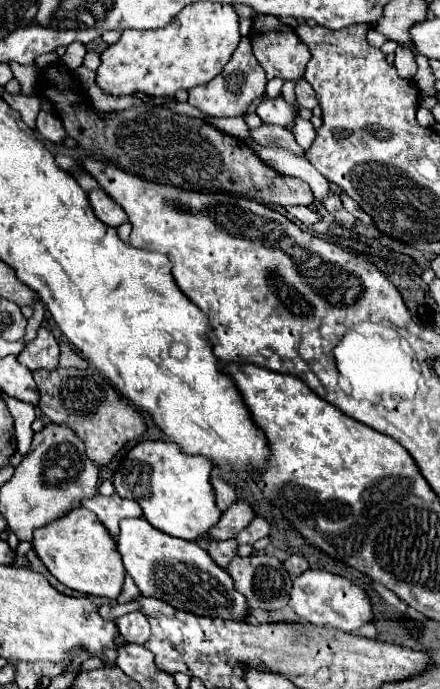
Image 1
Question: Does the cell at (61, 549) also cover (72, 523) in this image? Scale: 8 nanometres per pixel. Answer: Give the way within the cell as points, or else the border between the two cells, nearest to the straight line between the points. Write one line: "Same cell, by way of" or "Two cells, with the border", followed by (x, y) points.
Same cell, by way of (69, 535)

